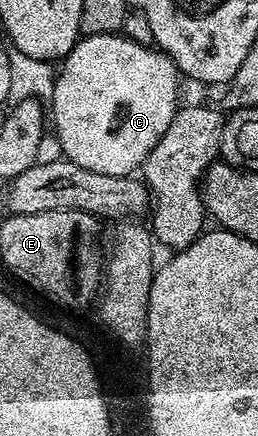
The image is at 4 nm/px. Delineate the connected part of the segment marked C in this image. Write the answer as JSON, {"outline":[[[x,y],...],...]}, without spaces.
{"outline":[[[123,34],[84,36],[77,40],[70,55],[65,56],[59,65],[56,85],[50,97],[50,116],[56,119],[56,136],[64,151],[61,152],[63,159],[98,174],[133,175],[176,117],[176,76],[178,69],[169,56]]]}

